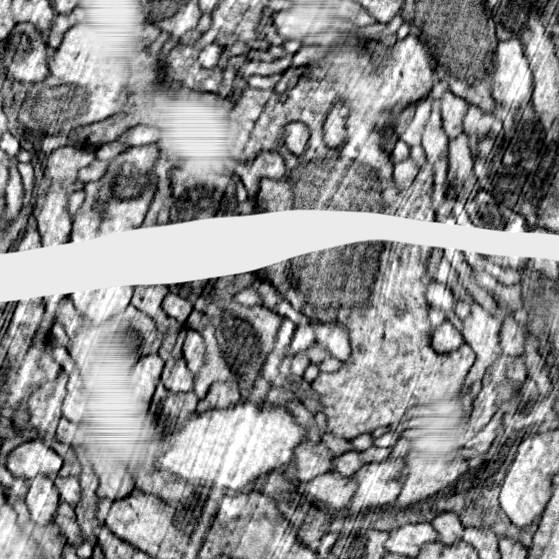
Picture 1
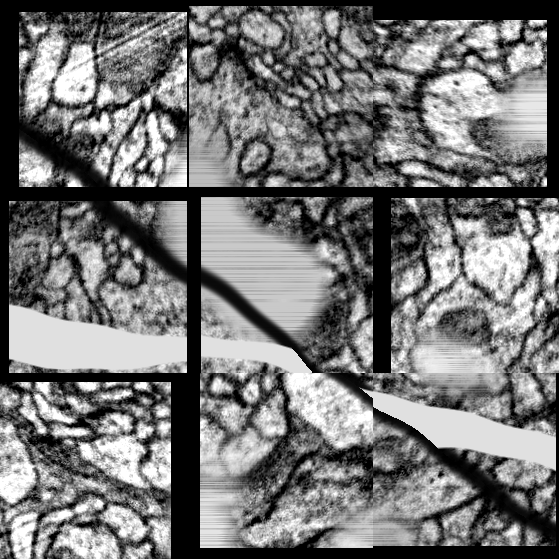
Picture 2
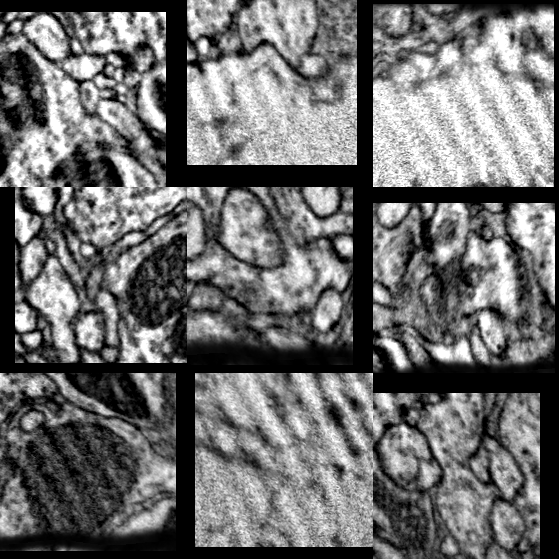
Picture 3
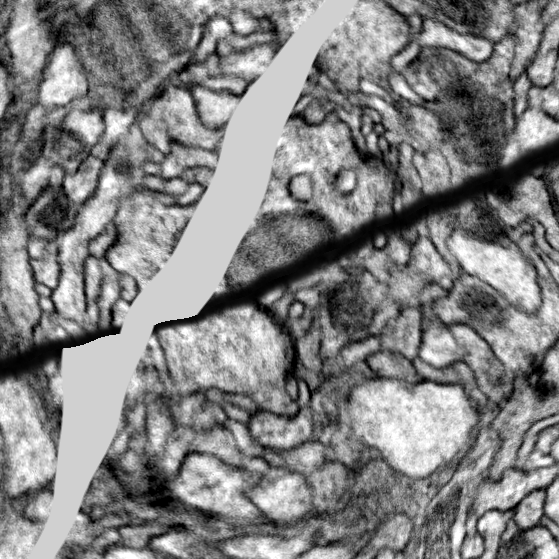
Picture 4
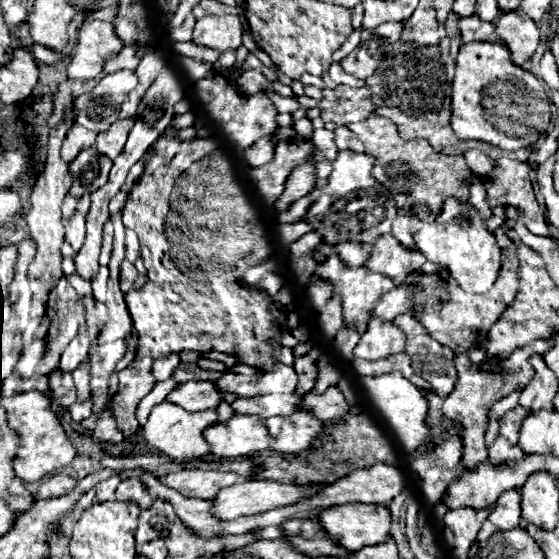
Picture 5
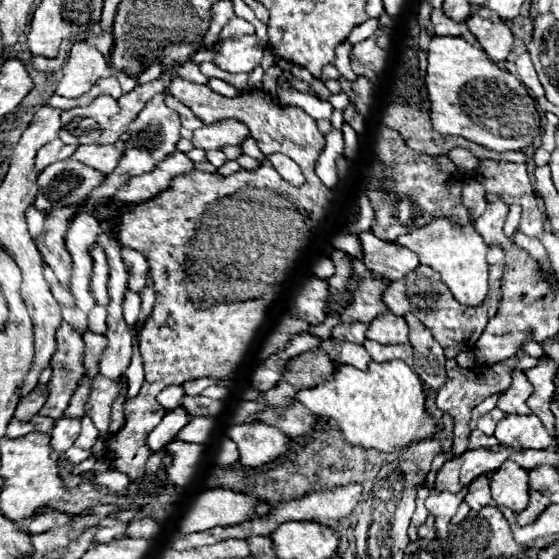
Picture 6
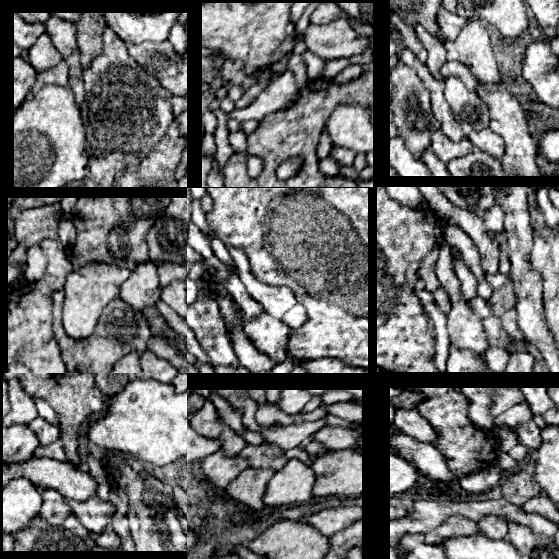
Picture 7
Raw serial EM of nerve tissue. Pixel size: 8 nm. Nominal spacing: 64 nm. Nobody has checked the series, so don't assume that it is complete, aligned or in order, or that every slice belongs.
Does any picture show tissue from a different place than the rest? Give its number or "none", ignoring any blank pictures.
3

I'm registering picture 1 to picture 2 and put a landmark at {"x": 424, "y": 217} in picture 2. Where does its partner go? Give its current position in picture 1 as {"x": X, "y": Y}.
{"x": 171, "y": 194}

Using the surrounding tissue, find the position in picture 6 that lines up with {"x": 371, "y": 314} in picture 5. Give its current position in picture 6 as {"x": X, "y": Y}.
{"x": 375, "y": 304}

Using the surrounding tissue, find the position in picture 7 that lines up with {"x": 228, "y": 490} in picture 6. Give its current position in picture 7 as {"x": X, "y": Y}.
{"x": 277, "y": 525}

